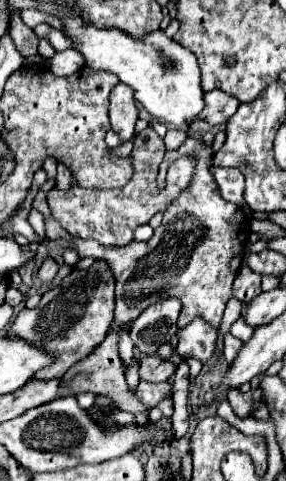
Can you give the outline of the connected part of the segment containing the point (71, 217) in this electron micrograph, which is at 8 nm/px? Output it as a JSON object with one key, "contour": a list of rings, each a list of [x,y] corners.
{"contour":[[[139,152],[137,158],[133,158],[133,176],[123,188],[109,188],[109,190],[83,188],[73,178],[69,190],[55,188],[53,192],[49,192],[47,202],[53,212],[53,218],[69,234],[79,238],[93,238],[105,246],[125,246],[133,240],[133,228],[149,222],[149,218],[155,212],[164,212],[173,198],[181,190],[185,190],[185,186],[189,184],[191,172],[193,172],[193,158],[181,156],[168,169],[164,190],[159,190],[155,184],[155,178],[145,178],[145,156],[143,152]]]}

